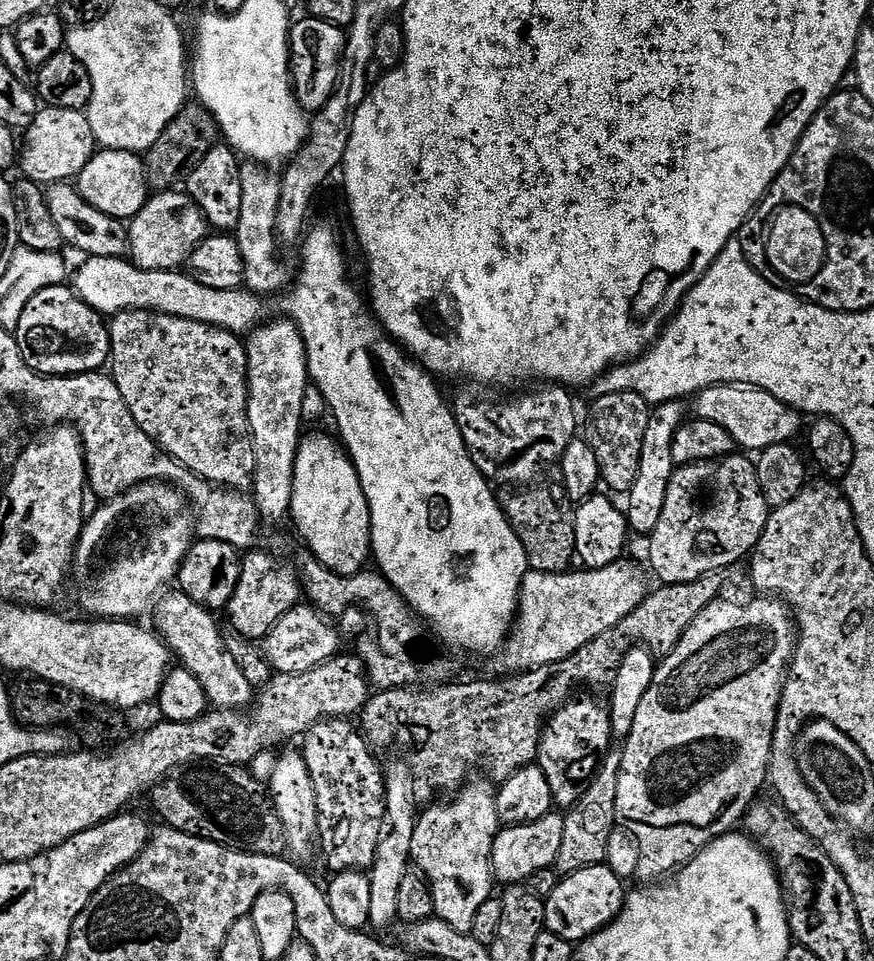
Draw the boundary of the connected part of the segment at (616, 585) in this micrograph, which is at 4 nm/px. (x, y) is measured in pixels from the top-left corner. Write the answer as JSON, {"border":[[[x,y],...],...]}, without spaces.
{"border":[[[628,558],[621,559],[619,562],[606,566],[605,568],[589,568],[587,570],[569,570],[566,572],[538,572],[535,570],[529,571],[524,577],[524,586],[520,589],[520,602],[518,605],[519,616],[515,621],[514,627],[506,641],[508,652],[512,655],[513,673],[519,674],[525,670],[533,668],[541,668],[542,665],[558,662],[565,659],[567,656],[574,654],[580,647],[586,646],[596,635],[602,634],[603,631],[610,630],[620,619],[626,618],[640,603],[643,602],[646,595],[644,589],[644,576],[640,573],[640,568],[636,564],[631,564]]]}

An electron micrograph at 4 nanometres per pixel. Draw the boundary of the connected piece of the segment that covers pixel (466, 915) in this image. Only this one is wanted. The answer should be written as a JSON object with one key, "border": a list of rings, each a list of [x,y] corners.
{"border":[[[473,779],[465,783],[451,797],[453,800],[449,804],[436,804],[433,808],[428,808],[425,812],[423,809],[419,813],[411,853],[415,867],[424,874],[431,887],[435,915],[449,923],[450,926],[456,927],[458,931],[466,933],[473,931],[472,927],[475,926],[476,919],[479,918],[480,911],[484,908],[484,903],[492,896],[492,884],[494,885],[492,847],[502,827],[496,805],[497,785],[491,779],[483,779],[476,781]]]}

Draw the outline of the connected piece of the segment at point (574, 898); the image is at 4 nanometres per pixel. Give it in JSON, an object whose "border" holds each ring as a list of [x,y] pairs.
{"border":[[[603,863],[567,873],[564,881],[544,900],[545,929],[567,940],[579,942],[609,924],[622,910],[626,895],[626,887],[615,870],[615,867]]]}

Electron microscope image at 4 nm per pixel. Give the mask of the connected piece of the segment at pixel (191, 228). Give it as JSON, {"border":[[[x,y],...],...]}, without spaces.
{"border":[[[160,190],[155,193],[146,202],[146,206],[142,206],[142,210],[138,210],[138,214],[132,217],[128,228],[128,244],[132,247],[130,259],[138,268],[148,268],[151,272],[154,270],[176,270],[181,267],[180,264],[191,257],[193,250],[197,244],[204,241],[205,236],[209,235],[210,224],[205,219],[200,205],[192,199],[187,191],[181,190]]]}

